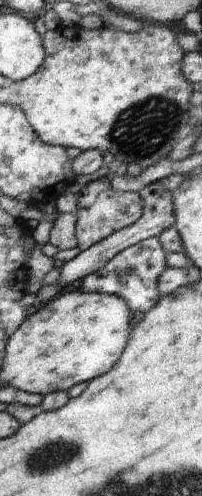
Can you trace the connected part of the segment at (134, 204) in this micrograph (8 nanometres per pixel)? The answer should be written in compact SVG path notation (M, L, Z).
M95 179L89 182L78 194L79 223L77 235L79 236L79 248L87 251L95 242L103 241L115 232L131 227L145 214L145 200L137 192L118 192L114 190L112 181Z

